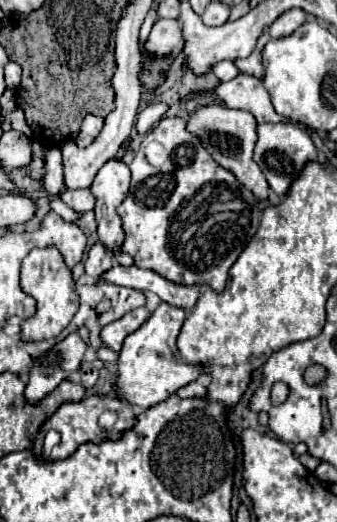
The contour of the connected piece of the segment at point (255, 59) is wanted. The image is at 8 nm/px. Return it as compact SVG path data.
M265 31L259 39L257 39L257 45L255 45L255 49L253 49L253 53L249 55L249 57L245 57L245 59L235 59L233 63L235 63L235 67L241 71L241 73L249 73L249 75L255 75L255 77L263 77L263 65L261 65L261 51L263 51L263 47L265 47L265 43L269 41L271 37L269 37L269 33Z

